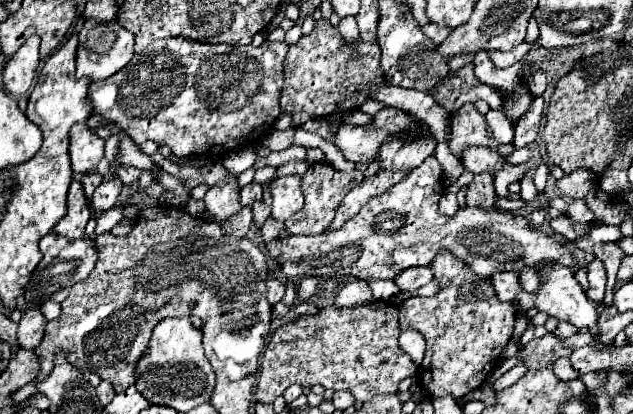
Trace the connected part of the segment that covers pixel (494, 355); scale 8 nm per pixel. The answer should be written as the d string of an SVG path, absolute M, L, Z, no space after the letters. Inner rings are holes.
M446 250L438 254L430 268L442 290L432 298L408 298L398 308L400 328L414 328L426 338L426 356L420 364L422 372L418 374L424 392L432 398L446 394L462 398L480 388L500 362L500 354L514 332L516 308L510 302L498 302L494 290L490 290L490 282L470 274L470 270L452 254L446 254Z

